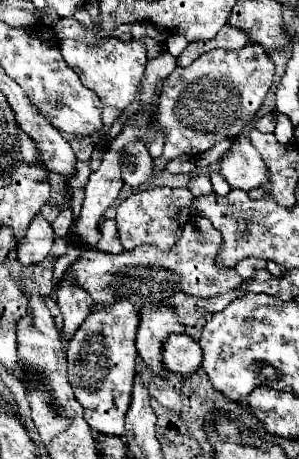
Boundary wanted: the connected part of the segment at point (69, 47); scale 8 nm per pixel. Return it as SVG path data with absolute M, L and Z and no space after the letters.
M108 39L108 41L102 41L100 45L86 45L80 41L62 41L60 51L66 65L76 71L84 87L92 89L102 101L104 125L98 129L98 133L92 133L90 139L94 147L102 147L106 151L110 147L110 141L106 141L104 137L108 137L110 127L120 119L124 109L136 99L138 83L144 75L144 65L146 65L146 45L142 39L132 39L128 43L120 39Z

